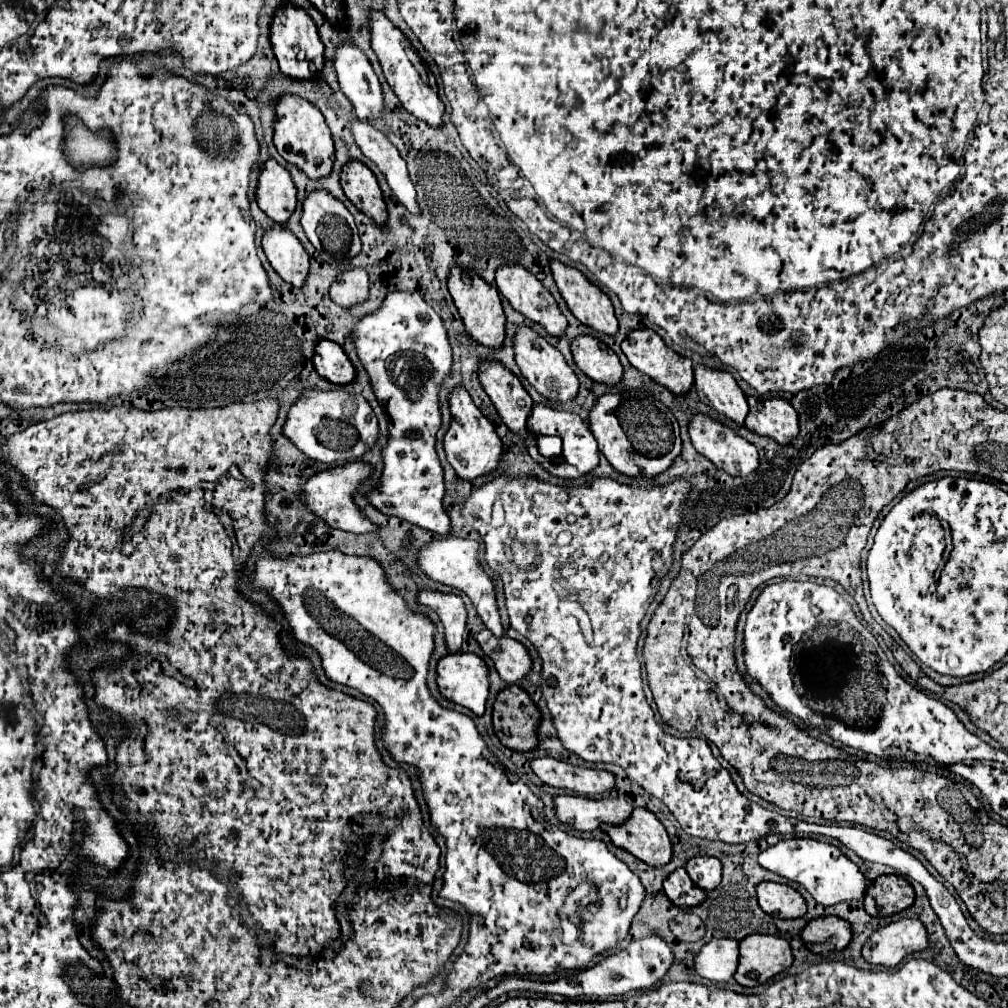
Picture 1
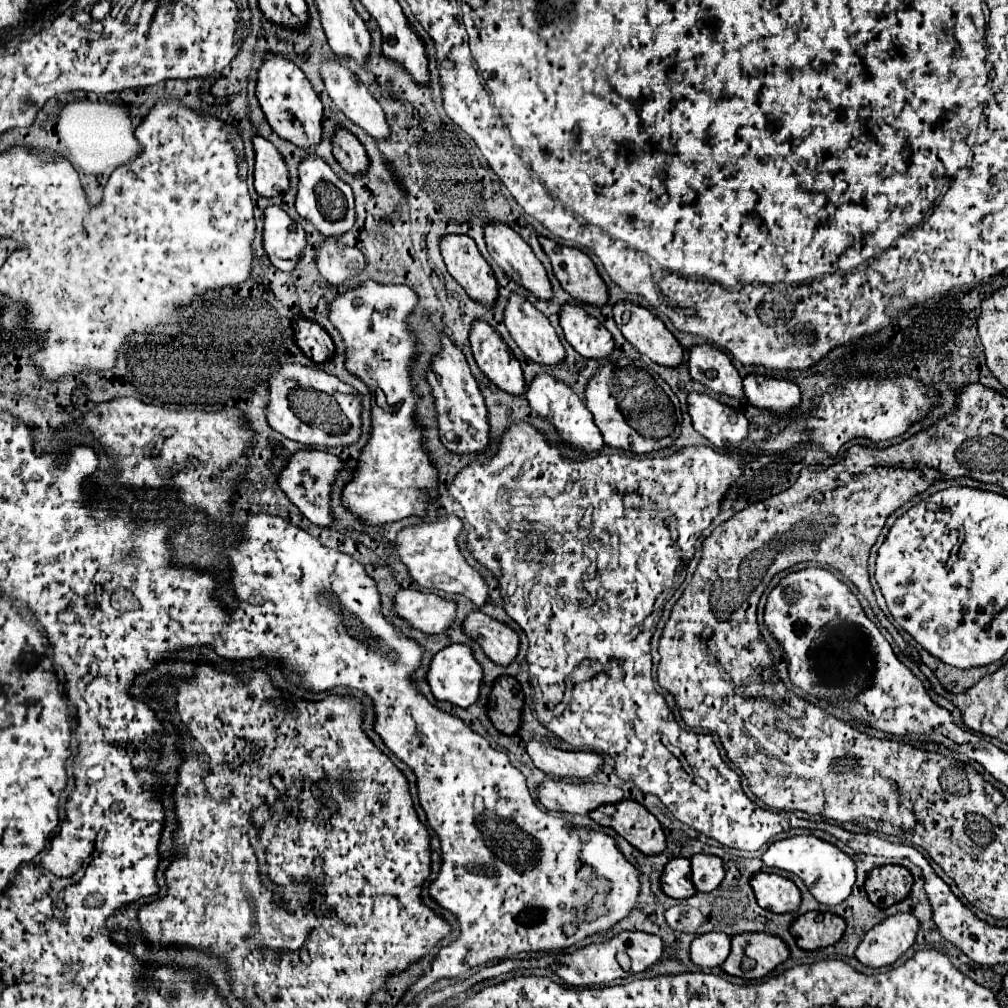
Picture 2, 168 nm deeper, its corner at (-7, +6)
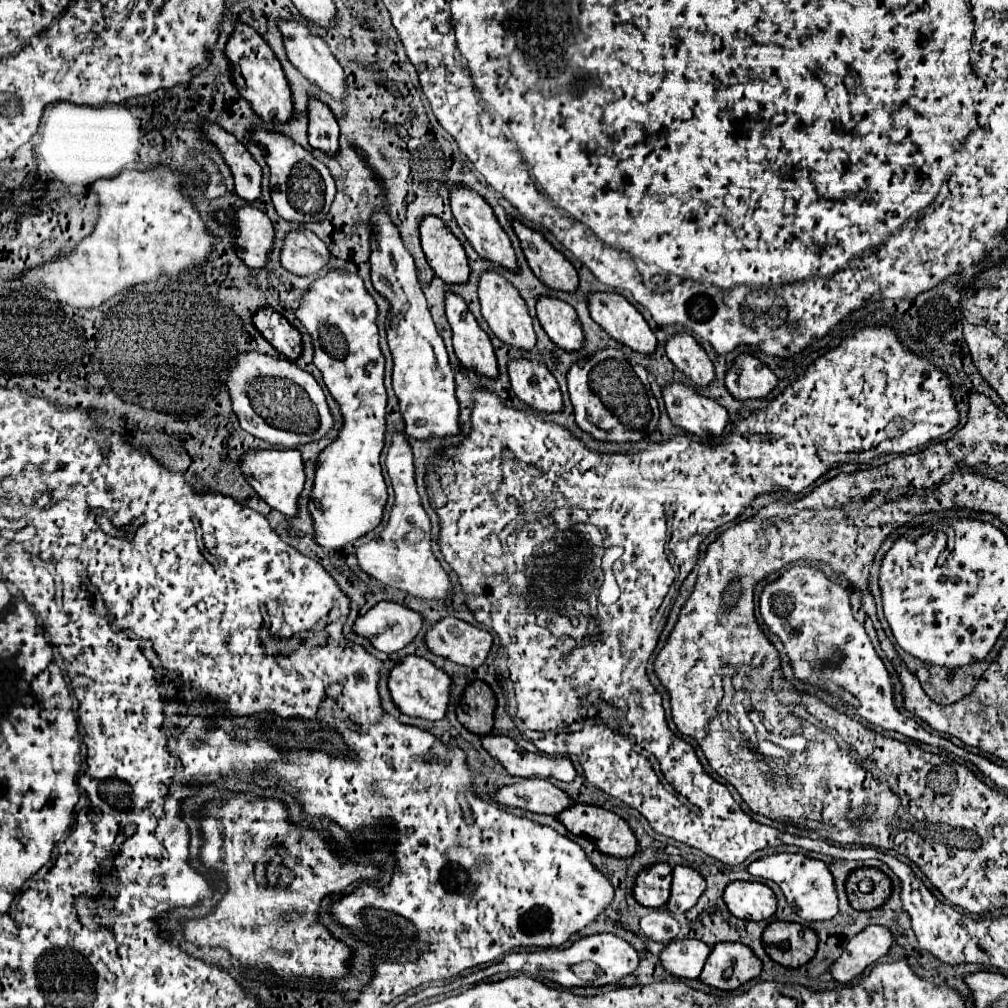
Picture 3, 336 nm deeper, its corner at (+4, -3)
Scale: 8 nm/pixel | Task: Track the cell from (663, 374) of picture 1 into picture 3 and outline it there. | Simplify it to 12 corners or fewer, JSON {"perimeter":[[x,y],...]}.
{"perimeter":[[589,294],[589,312],[611,338],[649,356],[657,338],[621,294]]}

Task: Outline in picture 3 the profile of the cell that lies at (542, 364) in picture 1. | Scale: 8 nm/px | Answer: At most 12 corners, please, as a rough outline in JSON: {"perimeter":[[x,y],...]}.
{"perimeter":[[497,272],[479,280],[481,314],[507,346],[537,336],[519,292]]}

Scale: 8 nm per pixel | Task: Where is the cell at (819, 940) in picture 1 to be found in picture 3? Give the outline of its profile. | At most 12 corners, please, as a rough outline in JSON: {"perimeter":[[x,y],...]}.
{"perimeter":[[771,922],[765,950],[787,968],[809,962],[817,932],[795,922]]}

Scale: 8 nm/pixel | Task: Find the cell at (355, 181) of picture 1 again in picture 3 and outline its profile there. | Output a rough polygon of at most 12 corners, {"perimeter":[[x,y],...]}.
{"perimeter":[[317,100],[309,104],[309,144],[339,150],[339,124]]}

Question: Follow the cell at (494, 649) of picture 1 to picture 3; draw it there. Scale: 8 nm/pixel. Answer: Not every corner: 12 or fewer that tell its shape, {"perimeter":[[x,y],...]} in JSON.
{"perimeter":[[453,616],[425,642],[433,654],[479,668],[493,646],[489,632]]}

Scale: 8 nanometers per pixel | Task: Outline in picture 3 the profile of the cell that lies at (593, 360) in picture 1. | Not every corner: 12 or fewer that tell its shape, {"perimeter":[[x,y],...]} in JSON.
{"perimeter":[[541,296],[537,318],[563,350],[585,344],[577,312],[557,298]]}

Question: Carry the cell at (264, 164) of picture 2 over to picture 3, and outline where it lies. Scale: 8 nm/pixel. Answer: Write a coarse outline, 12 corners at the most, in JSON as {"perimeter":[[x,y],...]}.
{"perimeter":[[203,126],[247,202],[261,196],[263,170],[243,142],[219,126]]}

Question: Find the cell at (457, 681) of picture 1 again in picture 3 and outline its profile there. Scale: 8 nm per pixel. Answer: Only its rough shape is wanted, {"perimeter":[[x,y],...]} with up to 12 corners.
{"perimeter":[[407,656],[391,670],[399,710],[445,718],[453,682],[427,658]]}

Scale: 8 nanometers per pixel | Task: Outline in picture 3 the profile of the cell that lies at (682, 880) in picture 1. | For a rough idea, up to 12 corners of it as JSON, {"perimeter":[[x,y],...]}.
{"perimeter":[[655,864],[635,878],[635,900],[661,908],[671,894],[673,868]]}

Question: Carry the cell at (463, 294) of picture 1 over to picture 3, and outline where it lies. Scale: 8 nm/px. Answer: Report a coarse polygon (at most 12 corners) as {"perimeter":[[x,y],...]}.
{"perimeter":[[439,218],[419,226],[433,272],[447,284],[469,282],[459,240]]}

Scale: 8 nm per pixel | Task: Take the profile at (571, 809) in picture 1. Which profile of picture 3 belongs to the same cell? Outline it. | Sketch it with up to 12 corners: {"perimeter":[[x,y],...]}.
{"perimeter":[[543,778],[503,786],[497,802],[561,814],[575,800]]}

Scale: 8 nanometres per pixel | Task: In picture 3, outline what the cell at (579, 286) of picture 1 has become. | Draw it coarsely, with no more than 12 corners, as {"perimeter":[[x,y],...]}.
{"perimeter":[[519,222],[513,230],[533,274],[545,286],[571,294],[575,266],[539,232]]}

